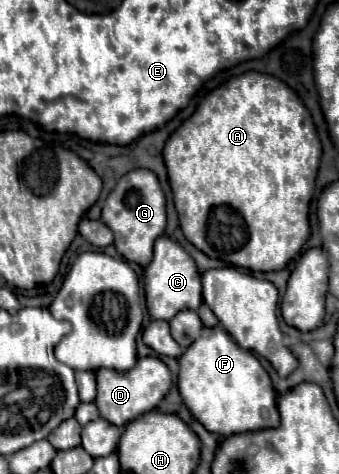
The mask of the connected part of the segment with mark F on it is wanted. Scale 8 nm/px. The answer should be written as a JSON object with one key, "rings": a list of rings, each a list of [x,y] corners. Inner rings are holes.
{"rings":[[[204,328],[200,338],[178,358],[178,390],[192,416],[208,430],[220,436],[242,434],[244,430],[264,430],[280,424],[276,414],[276,390],[260,360],[240,348],[222,328]]]}

